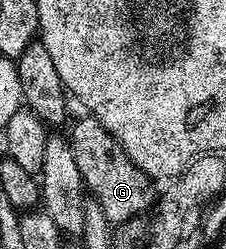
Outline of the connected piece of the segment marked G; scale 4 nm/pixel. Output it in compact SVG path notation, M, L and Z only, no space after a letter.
M92 115L84 116L74 123L73 130L68 130L67 136L71 151L75 151L75 163L79 163L86 190L91 194L92 200L103 207L103 215L107 215L109 221L120 223L130 214L142 216L155 201L155 196L146 185L147 178L143 169L135 167L127 151L123 151L120 140L111 136L103 123L99 123Z

